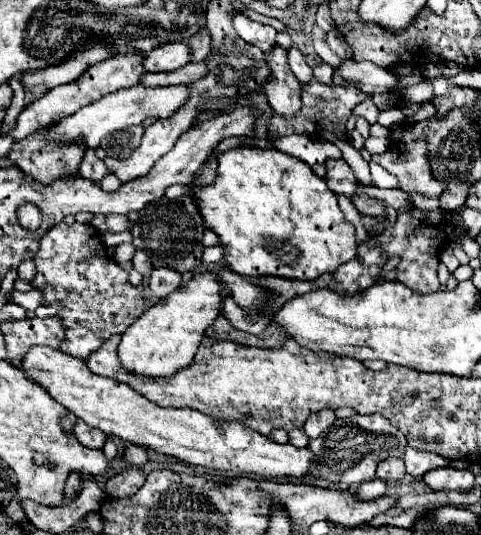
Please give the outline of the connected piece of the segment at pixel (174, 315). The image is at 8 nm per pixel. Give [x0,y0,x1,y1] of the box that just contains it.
[119,272,221,378]

